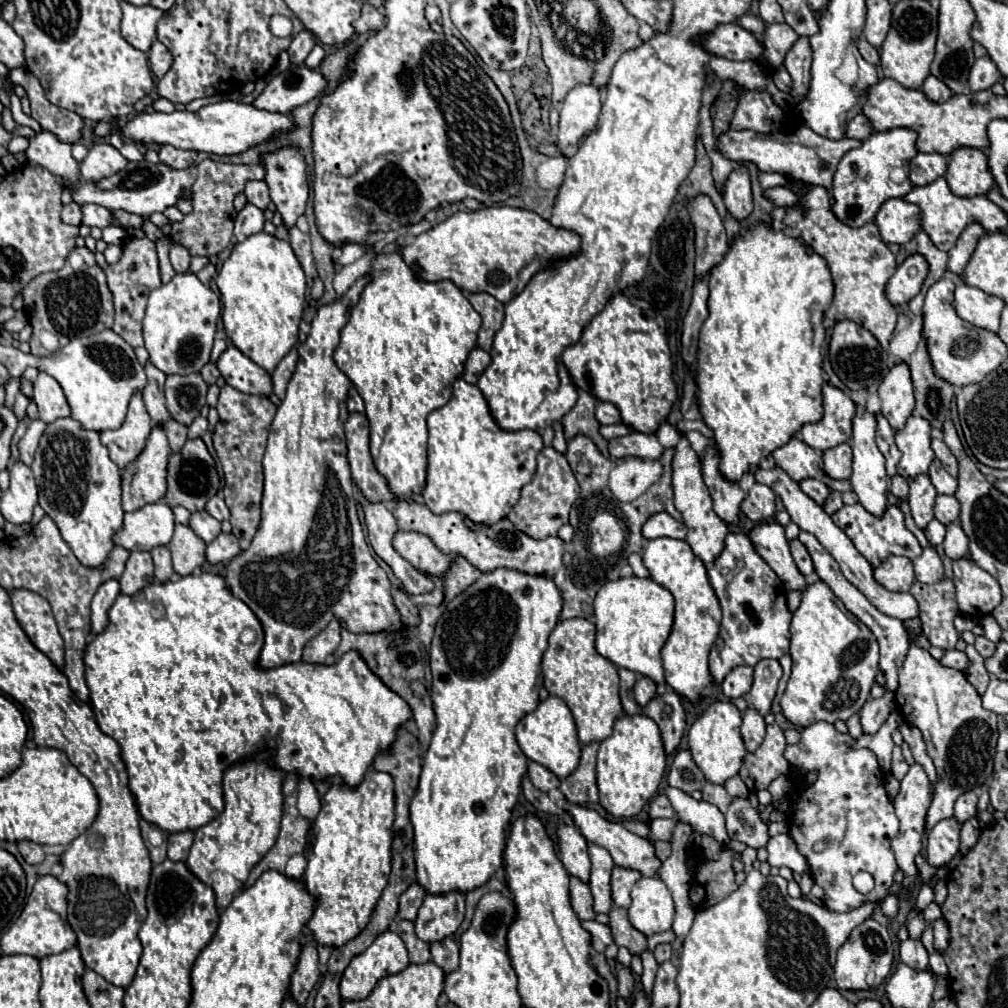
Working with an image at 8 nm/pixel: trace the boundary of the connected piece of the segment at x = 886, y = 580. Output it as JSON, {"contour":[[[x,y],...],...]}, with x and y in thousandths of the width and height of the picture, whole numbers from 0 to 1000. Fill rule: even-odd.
{"contour":[[[884,552],[872,563],[868,563],[868,575],[886,587],[902,587],[904,569],[906,558],[896,552]]]}

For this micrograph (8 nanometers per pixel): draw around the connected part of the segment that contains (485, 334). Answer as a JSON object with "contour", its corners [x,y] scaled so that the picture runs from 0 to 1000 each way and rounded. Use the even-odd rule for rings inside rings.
{"contour":[[[471,290],[471,292],[463,292],[465,300],[469,302],[469,306],[477,312],[479,315],[479,321],[475,325],[475,345],[479,347],[487,347],[487,341],[489,341],[489,333],[491,329],[495,327],[495,323],[499,321],[499,302],[495,298],[491,298],[487,292],[481,292],[481,290]]]}

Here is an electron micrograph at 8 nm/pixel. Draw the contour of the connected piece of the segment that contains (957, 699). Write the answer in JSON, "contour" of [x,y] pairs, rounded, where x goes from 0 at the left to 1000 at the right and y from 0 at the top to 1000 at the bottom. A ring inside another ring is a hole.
{"contour":[[[908,637],[902,641],[900,653],[892,663],[888,690],[898,716],[916,726],[922,750],[930,762],[930,776],[926,778],[924,800],[918,812],[918,821],[924,823],[932,813],[945,810],[945,798],[951,788],[971,782],[983,770],[991,730],[989,710],[973,700],[973,690],[955,667],[934,661],[932,655]]]}

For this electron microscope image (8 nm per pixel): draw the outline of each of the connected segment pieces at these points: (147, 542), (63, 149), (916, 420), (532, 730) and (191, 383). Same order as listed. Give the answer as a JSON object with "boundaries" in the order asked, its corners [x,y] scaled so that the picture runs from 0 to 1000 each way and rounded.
{"boundaries":[[[[154,498],[154,500],[144,500],[138,506],[124,508],[122,522],[112,530],[114,542],[120,542],[124,546],[150,546],[154,542],[166,542],[174,526],[174,514],[170,504],[164,498]]],[[[39,129],[35,131],[35,135],[27,139],[29,139],[29,145],[25,149],[25,155],[28,160],[37,161],[57,177],[63,177],[63,181],[78,179],[78,163],[70,155],[70,143],[61,141],[49,129]]],[[[902,413],[898,425],[888,429],[888,440],[896,448],[892,470],[902,474],[920,470],[928,450],[924,446],[924,421],[918,415]]],[[[545,690],[541,696],[537,696],[533,700],[533,704],[529,704],[521,712],[517,712],[517,716],[513,718],[511,728],[513,728],[513,736],[515,736],[517,744],[519,744],[519,748],[525,754],[535,756],[541,762],[545,762],[551,770],[563,772],[574,760],[576,736],[572,732],[568,708],[566,708],[566,704],[563,702],[563,698],[557,692]]],[[[197,369],[186,373],[180,371],[166,373],[164,379],[166,407],[170,415],[174,415],[176,419],[189,421],[197,413],[197,407],[203,403],[203,391],[205,381]]]]}

